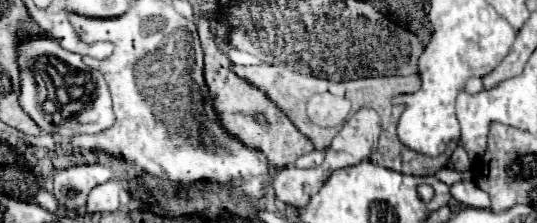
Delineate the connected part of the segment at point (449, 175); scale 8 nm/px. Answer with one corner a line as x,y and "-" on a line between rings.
442,168
442,170
438,170
438,174
436,174
436,178
440,178
444,184
448,184
448,186
452,186
452,184
456,184
456,182
460,182
460,180
472,180
472,172
470,170
466,170
466,172
456,172
456,170
448,170
448,168

